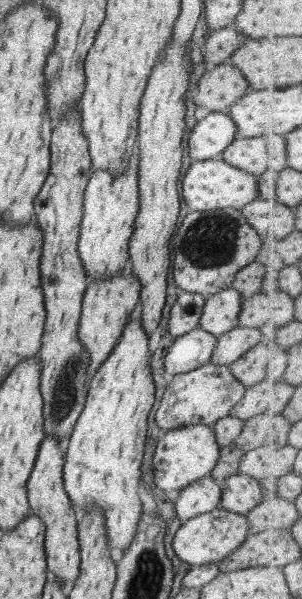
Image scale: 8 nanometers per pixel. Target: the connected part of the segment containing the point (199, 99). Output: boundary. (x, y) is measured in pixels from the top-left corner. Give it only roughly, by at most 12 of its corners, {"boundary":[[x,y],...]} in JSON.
{"boundary":[[228,64],[208,67],[192,102],[227,112],[250,90]]}

